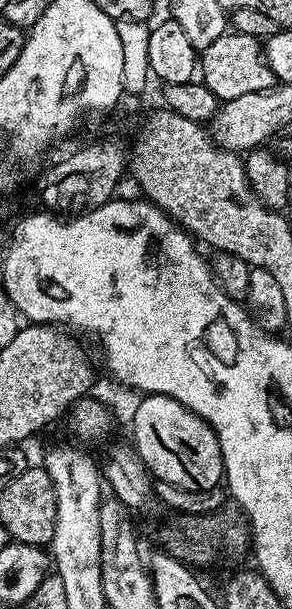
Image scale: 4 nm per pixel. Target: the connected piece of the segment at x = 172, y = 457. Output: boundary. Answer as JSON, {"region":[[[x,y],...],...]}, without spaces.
{"region":[[[145,395],[133,411],[133,440],[138,457],[154,480],[162,479],[183,490],[222,486],[225,470],[219,441],[207,421],[166,395]]]}

